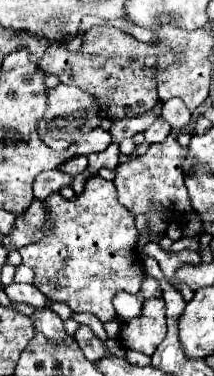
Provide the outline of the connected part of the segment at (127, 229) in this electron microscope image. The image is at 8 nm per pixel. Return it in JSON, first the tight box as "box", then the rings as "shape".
{"box":[19,175,143,323],"shape":[[[95,175],[87,181],[81,195],[65,199],[61,193],[53,193],[45,203],[53,221],[49,235],[39,243],[19,249],[23,265],[35,271],[33,285],[49,301],[67,303],[75,313],[89,311],[103,323],[115,319],[113,295],[117,291],[139,291],[143,261],[135,247],[139,231],[131,213],[119,205],[113,181]]]}

